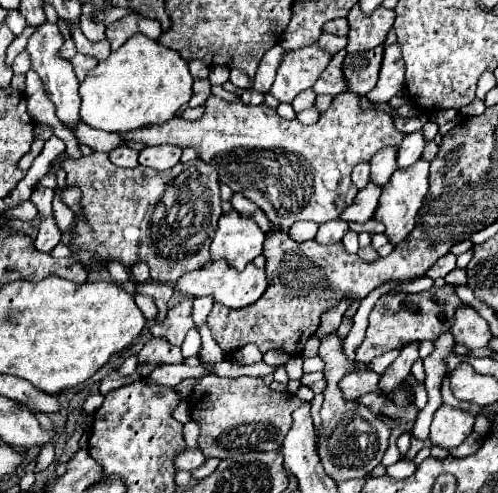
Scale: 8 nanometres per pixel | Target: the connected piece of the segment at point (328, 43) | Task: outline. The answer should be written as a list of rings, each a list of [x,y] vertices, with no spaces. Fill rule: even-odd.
[[[323,33],[321,39],[319,39],[319,45],[325,47],[327,53],[337,53],[341,49],[347,47],[347,37],[339,37],[339,35],[329,35],[329,33]]]

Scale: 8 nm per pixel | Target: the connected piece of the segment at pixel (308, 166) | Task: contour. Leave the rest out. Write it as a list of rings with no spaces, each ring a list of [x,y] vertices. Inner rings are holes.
[[[353,91],[337,95],[329,109],[321,113],[321,119],[315,125],[303,125],[297,119],[283,119],[277,115],[275,109],[261,105],[245,105],[241,101],[223,101],[221,97],[209,95],[205,101],[205,113],[197,121],[185,121],[181,117],[173,117],[165,125],[149,125],[131,133],[121,133],[123,139],[139,141],[145,145],[177,145],[177,147],[191,147],[197,155],[213,165],[219,173],[219,181],[229,185],[235,193],[243,193],[249,201],[253,201],[267,219],[281,231],[289,231],[295,221],[313,221],[313,223],[327,223],[341,215],[345,207],[349,207],[357,195],[357,187],[353,187],[351,171],[357,163],[369,161],[381,147],[385,145],[399,145],[403,133],[393,127],[393,119],[379,109],[361,109],[359,95]]]

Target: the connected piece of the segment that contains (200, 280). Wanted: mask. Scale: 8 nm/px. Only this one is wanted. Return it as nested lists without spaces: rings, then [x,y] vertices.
[[[225,259],[211,263],[209,267],[191,271],[187,275],[183,275],[177,281],[177,289],[191,295],[191,297],[201,297],[201,295],[211,295],[215,301],[231,307],[231,309],[241,309],[247,307],[251,303],[255,303],[267,289],[267,275],[265,269],[257,269],[253,263],[249,263],[243,271],[237,271],[235,267],[229,267],[229,263],[225,263]]]

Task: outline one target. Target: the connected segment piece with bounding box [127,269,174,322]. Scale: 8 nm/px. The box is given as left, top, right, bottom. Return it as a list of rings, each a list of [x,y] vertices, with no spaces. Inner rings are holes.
[[[127,269],[127,273],[129,273],[129,281],[131,283],[135,283],[137,293],[151,296],[154,299],[154,302],[157,306],[157,315],[156,319],[159,322],[163,322],[168,313],[168,301],[173,295],[174,288],[169,284],[158,284],[153,282],[148,283],[138,283],[133,279],[133,275],[131,275],[131,269]]]

